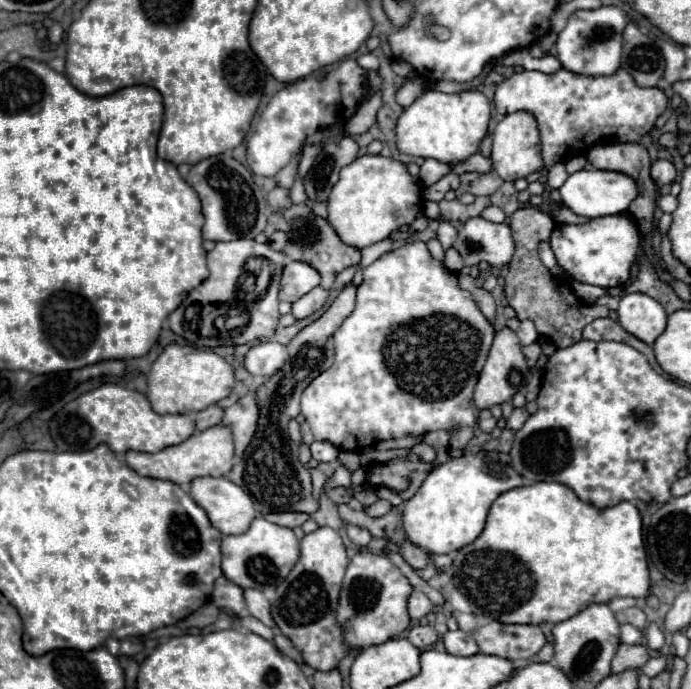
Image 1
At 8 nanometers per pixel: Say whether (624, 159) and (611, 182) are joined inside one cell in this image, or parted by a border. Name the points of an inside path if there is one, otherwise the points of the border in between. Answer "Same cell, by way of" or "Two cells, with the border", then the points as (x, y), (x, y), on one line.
Two cells, with the border (594, 168), (624, 173), (626, 176), (634, 179), (634, 184), (637, 184), (638, 187), (638, 198), (631, 203), (627, 213)

